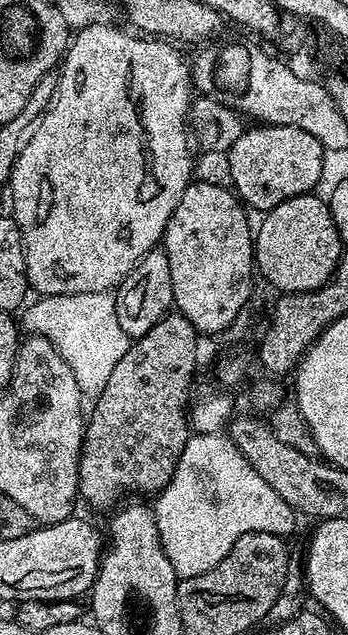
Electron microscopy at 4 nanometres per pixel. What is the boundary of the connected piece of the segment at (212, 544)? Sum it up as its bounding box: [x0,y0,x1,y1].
[152,433,296,580]

